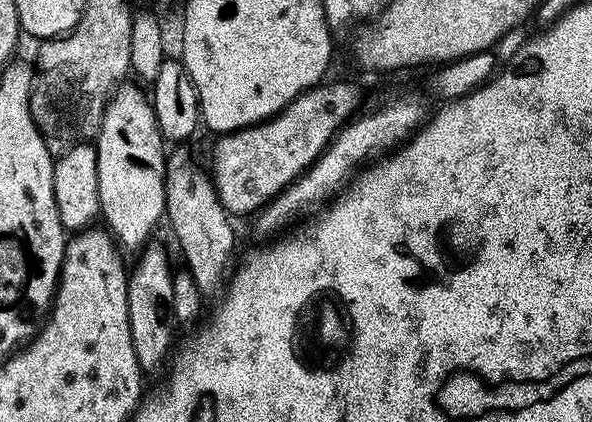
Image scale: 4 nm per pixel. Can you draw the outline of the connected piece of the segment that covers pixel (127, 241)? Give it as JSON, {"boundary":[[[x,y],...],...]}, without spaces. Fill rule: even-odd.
{"boundary":[[[125,82],[116,89],[94,141],[98,158],[100,216],[116,243],[124,250],[139,250],[149,243],[156,223],[165,215],[166,141],[158,130],[149,93],[135,86],[140,87]]]}

